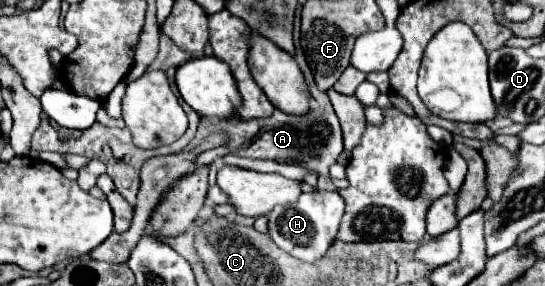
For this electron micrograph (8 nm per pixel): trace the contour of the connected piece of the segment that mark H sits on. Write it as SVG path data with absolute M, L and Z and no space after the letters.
M314 190L310 194L300 194L300 198L294 204L276 206L268 214L268 234L290 256L304 262L316 262L336 240L342 214L344 214L344 200L338 192Z

